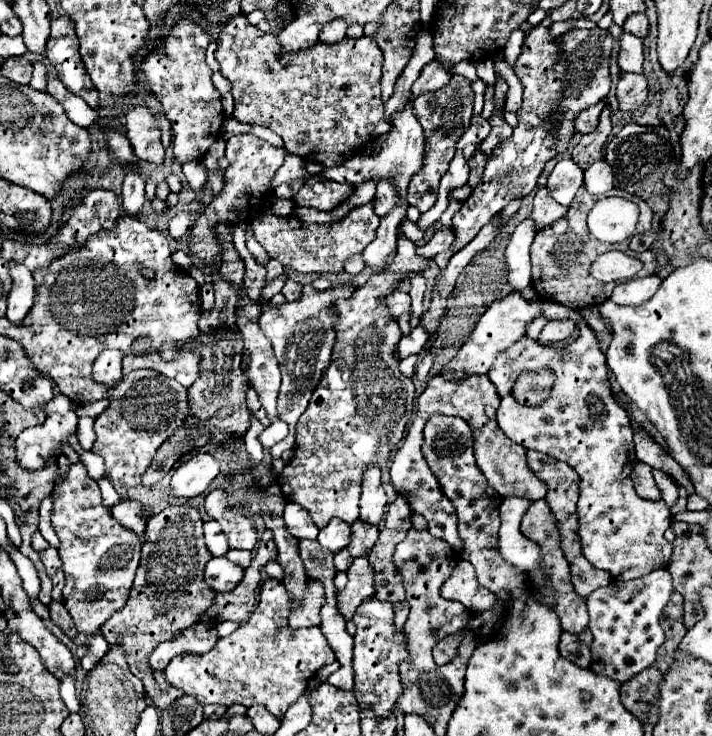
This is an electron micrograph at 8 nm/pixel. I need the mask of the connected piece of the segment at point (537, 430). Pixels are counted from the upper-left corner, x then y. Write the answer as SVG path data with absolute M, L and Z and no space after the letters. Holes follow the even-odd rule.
M588 325L582 327L576 341L562 349L558 349L554 345L542 345L530 337L522 337L512 347L508 347L496 355L494 365L488 371L488 377L500 395L500 407L498 407L498 415L496 415L500 429L514 443L526 447L528 451L538 451L538 453L544 453L558 461L566 461L580 475L580 499L578 499L580 529L578 529L578 535L582 537L584 557L596 569L604 569L614 579L622 579L622 581L648 575L654 569L666 569L670 565L670 555L672 555L672 545L664 539L664 531L670 527L670 521L672 521L670 509L664 505L664 501L648 501L648 499L638 497L638 493L634 491L630 473L638 461L634 457L630 417L616 403L616 399L610 395L606 359L604 359L604 353L600 351L594 331ZM542 369L550 369L556 375L550 397L544 403L534 405L534 407L520 405L512 395L512 387L514 387L518 375L522 371L542 371Z

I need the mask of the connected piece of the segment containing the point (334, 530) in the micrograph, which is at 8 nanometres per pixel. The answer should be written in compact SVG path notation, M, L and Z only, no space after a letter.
M332 519L324 529L320 529L318 535L318 543L322 545L322 549L328 549L332 553L342 551L348 545L350 539L350 525L346 525L340 519Z

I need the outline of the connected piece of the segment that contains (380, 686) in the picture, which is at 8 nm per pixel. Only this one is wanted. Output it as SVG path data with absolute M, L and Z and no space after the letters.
M372 596L358 609L353 623L356 626L354 635L354 695L362 709L370 709L376 717L386 717L394 711L398 697L402 695L402 683L398 675L398 665L408 657L406 633L398 631L394 625L394 609L390 603L380 603Z

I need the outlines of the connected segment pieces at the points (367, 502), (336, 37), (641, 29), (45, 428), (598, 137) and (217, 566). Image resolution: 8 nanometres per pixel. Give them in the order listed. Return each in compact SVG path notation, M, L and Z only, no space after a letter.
M370 467L364 473L364 487L360 497L360 521L366 525L380 525L388 499L380 483L380 469Z
M338 17L338 19L332 19L324 25L324 29L320 31L320 39L326 41L326 43L334 43L334 41L340 41L344 35L346 35L346 29L348 29L348 21Z
M636 13L636 15L630 15L624 23L624 31L636 35L636 37L646 37L648 35L648 19L646 15L642 13Z
M62 393L56 395L52 403L46 405L46 421L42 425L22 431L20 437L16 439L16 461L20 463L20 467L24 467L28 473L36 473L42 471L52 457L58 459L60 455L64 455L60 445L68 443L68 437L76 433L76 423L78 423L76 403L72 403L72 399L68 399Z
M610 105L604 107L602 115L600 115L600 123L596 127L596 131L584 135L580 139L580 143L572 149L572 159L582 167L582 169L588 169L596 159L602 157L602 147L612 131L612 121L610 121Z
M212 557L204 569L204 581L214 591L232 591L232 587L240 583L240 575L244 575L244 569L226 557Z

